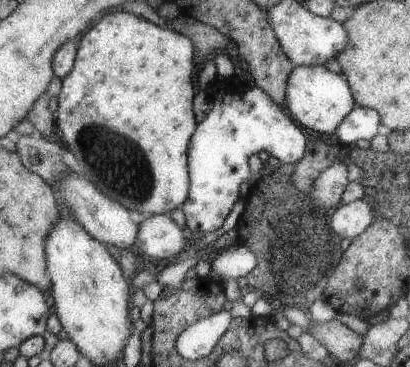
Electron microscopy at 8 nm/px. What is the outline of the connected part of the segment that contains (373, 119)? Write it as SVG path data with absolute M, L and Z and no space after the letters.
M358 105L337 127L335 133L341 143L349 145L360 138L371 141L376 134L383 131L381 115L375 109Z

